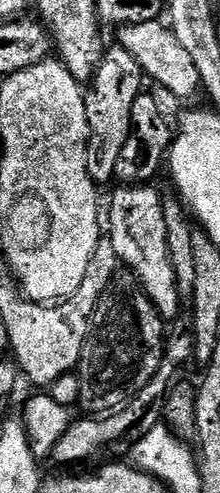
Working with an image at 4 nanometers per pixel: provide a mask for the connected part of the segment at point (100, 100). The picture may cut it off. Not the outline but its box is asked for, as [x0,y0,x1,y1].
[90,46,146,182]

